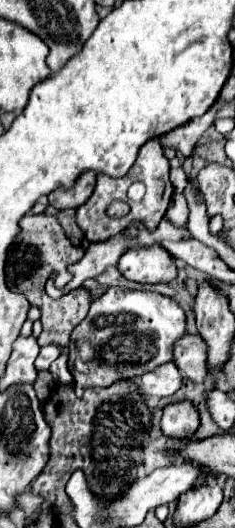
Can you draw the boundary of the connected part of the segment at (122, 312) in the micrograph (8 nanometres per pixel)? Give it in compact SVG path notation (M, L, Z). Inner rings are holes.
M108 288L100 298L94 298L88 310L88 316L72 330L68 344L68 370L76 382L76 396L82 396L86 388L98 386L108 388L118 380L134 380L146 372L152 372L164 362L170 362L174 342L186 332L184 310L168 296L146 290L128 290L128 288Z

